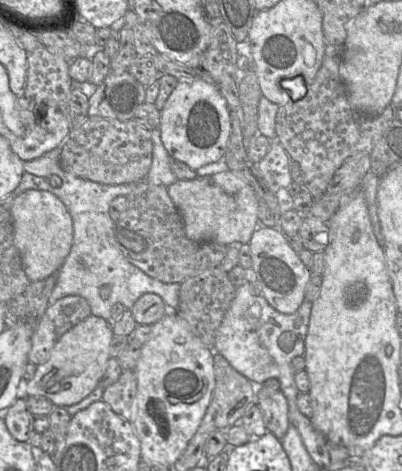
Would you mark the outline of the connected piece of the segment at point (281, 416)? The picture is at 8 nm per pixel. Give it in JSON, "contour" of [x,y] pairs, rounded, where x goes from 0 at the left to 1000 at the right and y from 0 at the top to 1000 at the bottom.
{"contour":[[[634,815],[637,858],[642,858],[659,904],[667,915],[679,919],[692,932],[711,921],[719,904],[716,854],[699,828],[682,832],[677,839],[647,845],[642,824],[649,815]]]}

